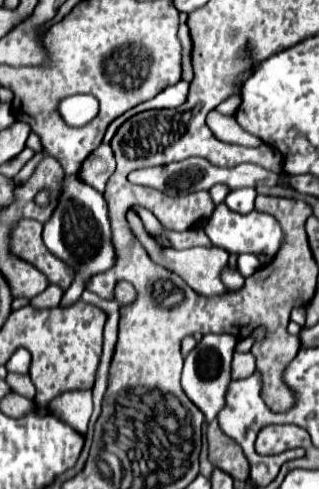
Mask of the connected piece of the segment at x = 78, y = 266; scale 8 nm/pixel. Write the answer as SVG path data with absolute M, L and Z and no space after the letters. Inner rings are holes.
M75 175L65 177L65 189L59 199L59 205L57 205L53 217L43 227L43 241L55 257L65 261L75 271L75 279L73 279L71 287L65 291L60 305L75 303L79 299L79 295L83 293L83 289L87 287L89 279L93 275L113 269L113 265L117 261L113 237L111 237L107 201L99 191L93 191L93 187L89 187Z

